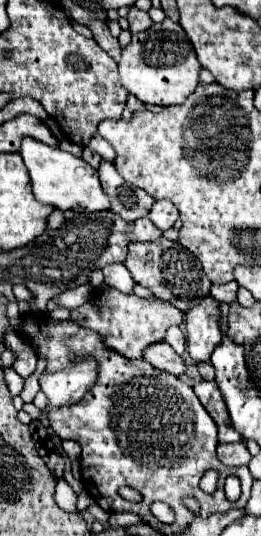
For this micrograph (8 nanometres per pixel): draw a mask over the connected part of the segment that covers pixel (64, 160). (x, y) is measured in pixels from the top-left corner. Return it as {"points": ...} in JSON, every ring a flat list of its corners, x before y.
{"points":[[24,137,20,145,20,155,24,159,24,165,28,169,34,197,40,203,54,205,60,211,74,209,74,211,102,211,108,209,106,193,100,187,98,173,92,169,84,159,74,157,72,153,66,153,58,147,50,147,46,143,40,143,32,137]]}

